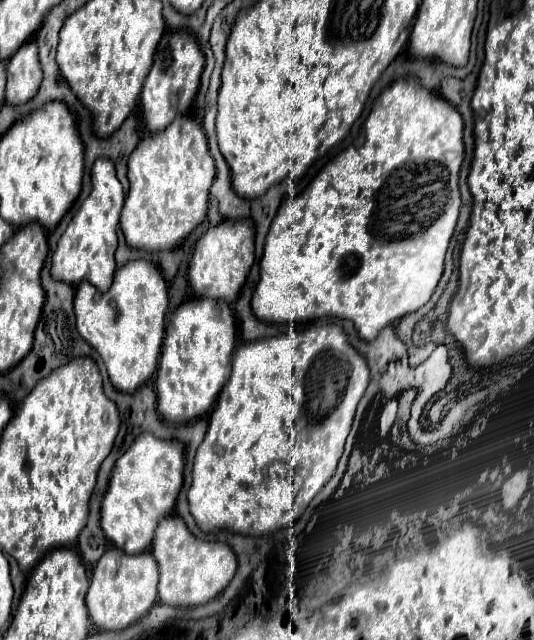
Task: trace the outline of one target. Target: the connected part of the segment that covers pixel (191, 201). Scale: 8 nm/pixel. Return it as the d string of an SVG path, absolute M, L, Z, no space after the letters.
M176 115L176 119L160 133L148 135L140 139L136 149L128 159L128 181L130 189L124 199L120 227L130 247L158 251L158 249L174 249L184 237L188 237L204 219L208 211L208 191L214 181L214 159L208 151L208 141L200 123L196 123L188 115Z

